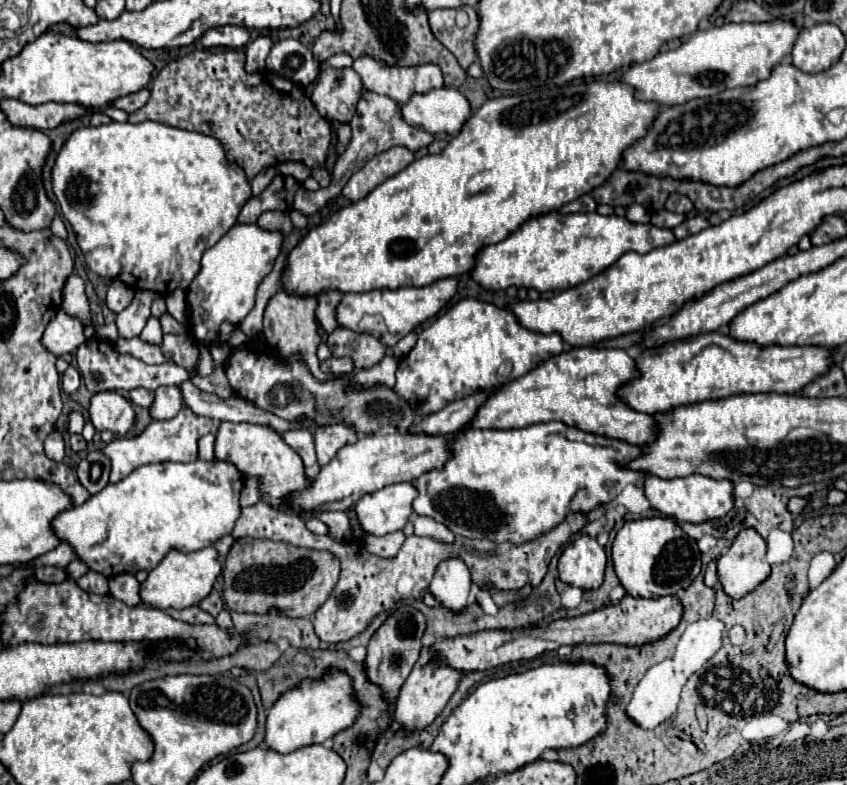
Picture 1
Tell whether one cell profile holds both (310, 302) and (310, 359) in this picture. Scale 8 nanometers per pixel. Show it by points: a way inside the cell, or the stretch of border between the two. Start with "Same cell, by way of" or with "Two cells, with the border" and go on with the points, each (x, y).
Same cell, by way of (309, 331)

